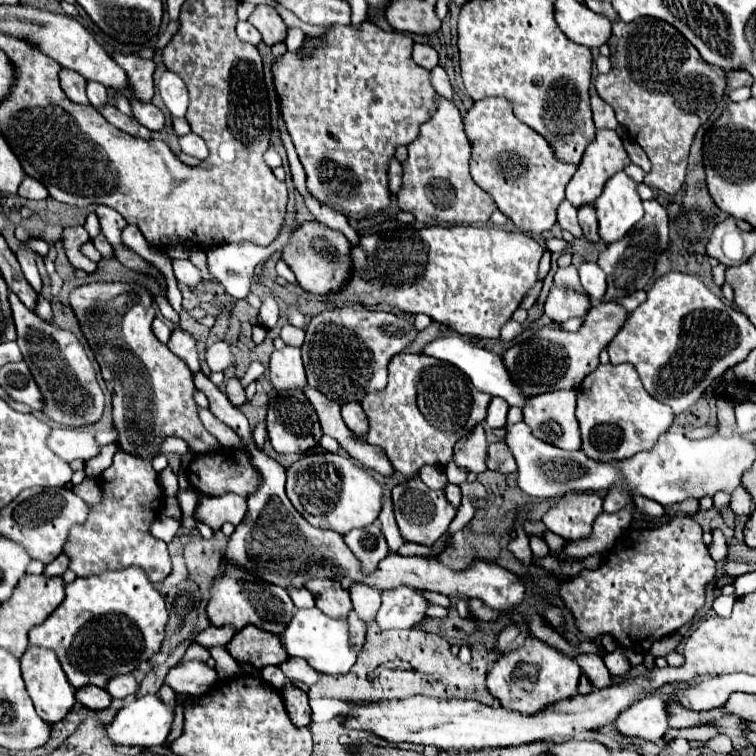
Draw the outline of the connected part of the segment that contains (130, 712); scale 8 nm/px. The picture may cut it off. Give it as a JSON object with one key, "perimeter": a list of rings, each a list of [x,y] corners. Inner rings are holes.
{"perimeter":[[[145,695],[117,711],[115,719],[107,725],[107,737],[115,745],[163,745],[171,729],[171,721],[173,709],[169,709],[157,695]]]}

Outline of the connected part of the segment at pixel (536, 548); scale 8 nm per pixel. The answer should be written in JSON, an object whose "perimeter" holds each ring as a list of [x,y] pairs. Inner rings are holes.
{"perimeter":[[[531,535],[531,537],[529,537],[529,545],[531,545],[531,551],[533,551],[535,557],[543,557],[543,555],[549,553],[547,543],[545,543],[541,537],[537,537],[537,535]]]}

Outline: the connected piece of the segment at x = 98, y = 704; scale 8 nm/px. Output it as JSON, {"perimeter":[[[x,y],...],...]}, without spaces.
{"perimeter":[[[89,685],[89,687],[77,689],[77,701],[87,709],[101,711],[101,709],[107,709],[111,705],[111,695],[105,689]]]}

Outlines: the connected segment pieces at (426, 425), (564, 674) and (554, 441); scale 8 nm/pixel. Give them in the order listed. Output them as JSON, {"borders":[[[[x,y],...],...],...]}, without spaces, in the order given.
{"borders":[[[[399,353],[389,361],[389,383],[385,391],[367,395],[361,403],[371,425],[367,443],[381,447],[391,467],[405,479],[417,477],[423,465],[446,465],[448,482],[460,486],[468,472],[451,460],[453,445],[477,423],[485,421],[489,401],[491,395],[477,391],[457,367],[427,355]]],[[[527,637],[519,649],[501,655],[495,661],[487,673],[487,689],[503,709],[519,711],[521,715],[537,715],[551,703],[575,697],[579,675],[581,669],[575,659],[561,655],[557,649],[541,643],[535,637]]],[[[551,391],[535,395],[523,409],[525,423],[533,435],[565,451],[581,447],[579,423],[575,419],[575,391]]]]}

